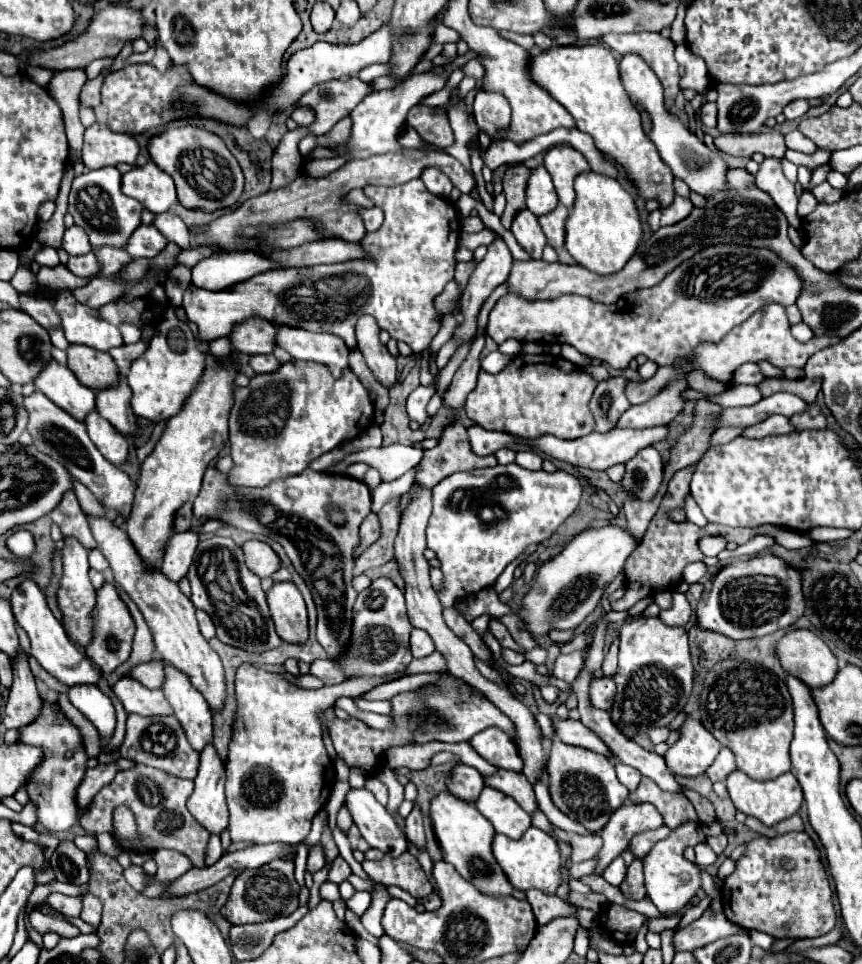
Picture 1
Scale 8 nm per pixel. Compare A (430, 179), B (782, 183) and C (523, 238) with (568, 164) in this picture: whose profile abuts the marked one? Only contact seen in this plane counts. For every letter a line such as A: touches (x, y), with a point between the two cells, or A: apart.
A: apart
B: apart
C: apart

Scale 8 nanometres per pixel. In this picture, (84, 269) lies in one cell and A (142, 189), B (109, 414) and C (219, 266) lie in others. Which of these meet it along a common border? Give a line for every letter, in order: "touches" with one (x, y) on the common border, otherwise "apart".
A: apart
B: apart
C: apart

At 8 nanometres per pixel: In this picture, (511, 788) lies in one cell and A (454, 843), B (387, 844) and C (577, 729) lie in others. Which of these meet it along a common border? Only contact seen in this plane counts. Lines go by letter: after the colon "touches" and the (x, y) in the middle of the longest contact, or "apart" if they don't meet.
A: apart
B: apart
C: apart

